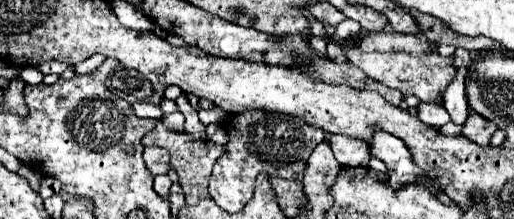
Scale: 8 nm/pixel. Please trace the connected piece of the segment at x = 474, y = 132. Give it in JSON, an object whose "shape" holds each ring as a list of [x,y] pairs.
{"shape":[[[470,113],[462,127],[462,135],[480,147],[488,147],[488,141],[494,131],[496,131],[496,125],[484,117],[478,117],[476,113]]]}

